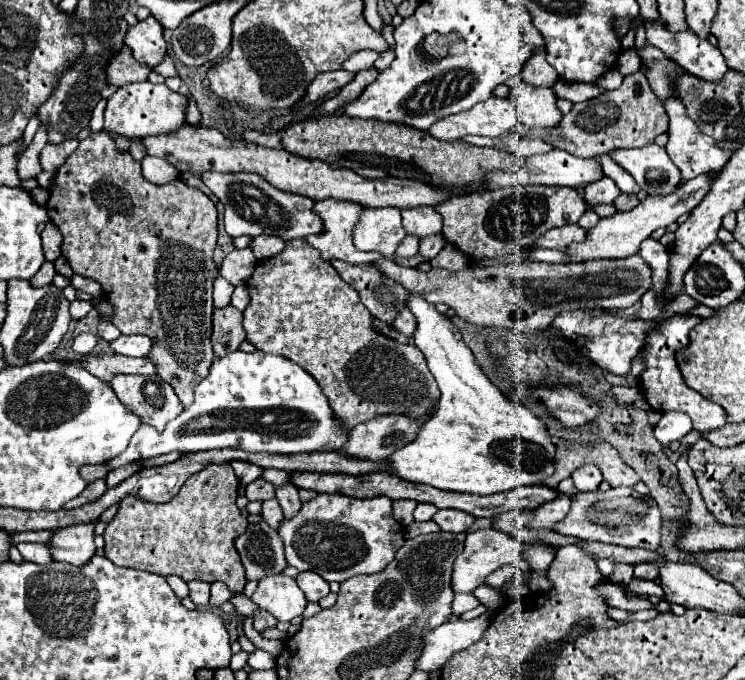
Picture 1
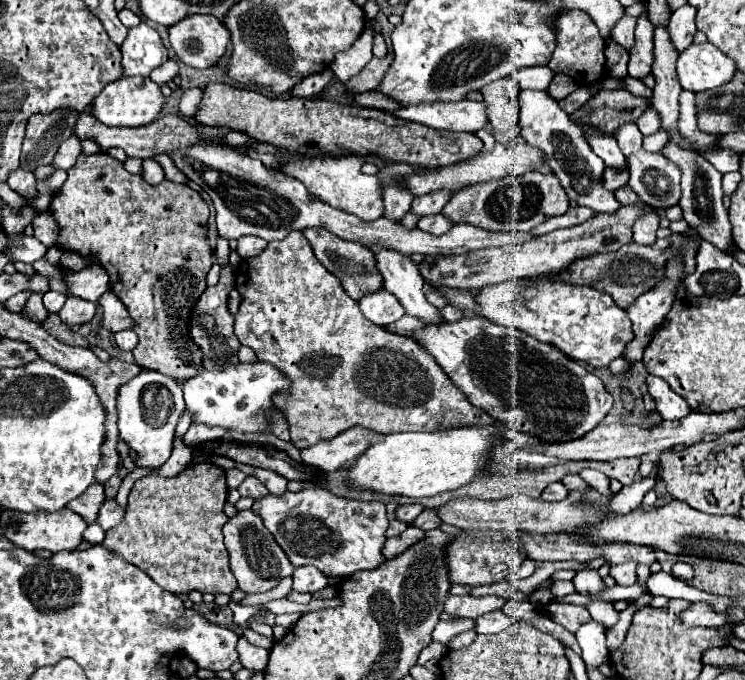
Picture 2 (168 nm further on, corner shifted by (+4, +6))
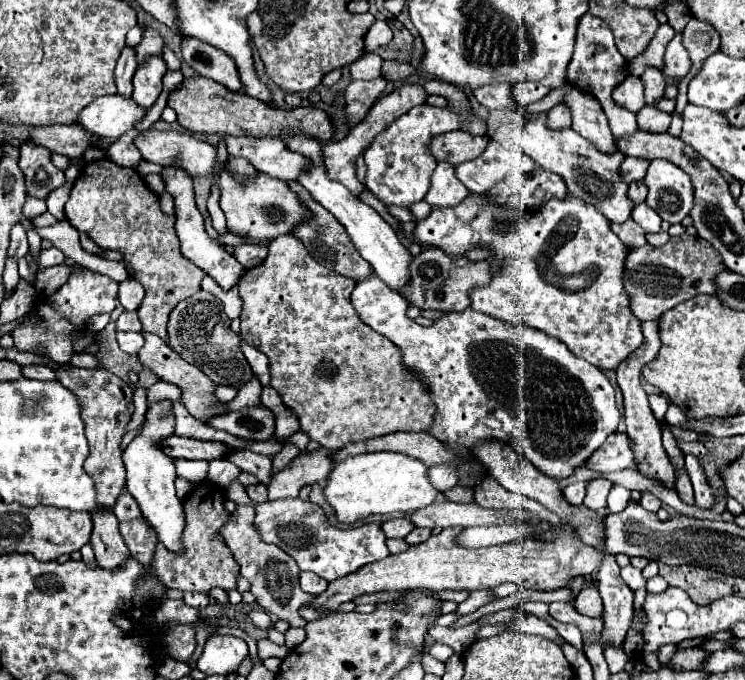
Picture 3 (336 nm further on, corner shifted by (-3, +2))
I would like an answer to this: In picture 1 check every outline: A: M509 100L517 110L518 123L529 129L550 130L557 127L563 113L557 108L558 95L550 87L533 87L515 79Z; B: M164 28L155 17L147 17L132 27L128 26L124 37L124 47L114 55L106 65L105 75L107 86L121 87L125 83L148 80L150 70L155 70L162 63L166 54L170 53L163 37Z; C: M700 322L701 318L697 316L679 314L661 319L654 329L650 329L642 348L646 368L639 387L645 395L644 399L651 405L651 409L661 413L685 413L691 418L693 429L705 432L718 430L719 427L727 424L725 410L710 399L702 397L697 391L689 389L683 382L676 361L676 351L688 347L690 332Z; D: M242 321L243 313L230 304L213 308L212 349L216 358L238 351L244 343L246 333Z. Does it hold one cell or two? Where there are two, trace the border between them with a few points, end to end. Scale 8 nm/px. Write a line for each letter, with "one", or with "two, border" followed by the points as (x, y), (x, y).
A: one
B: two, border (124, 46), (137, 61), (142, 65), (146, 65), (149, 70)
C: one
D: one

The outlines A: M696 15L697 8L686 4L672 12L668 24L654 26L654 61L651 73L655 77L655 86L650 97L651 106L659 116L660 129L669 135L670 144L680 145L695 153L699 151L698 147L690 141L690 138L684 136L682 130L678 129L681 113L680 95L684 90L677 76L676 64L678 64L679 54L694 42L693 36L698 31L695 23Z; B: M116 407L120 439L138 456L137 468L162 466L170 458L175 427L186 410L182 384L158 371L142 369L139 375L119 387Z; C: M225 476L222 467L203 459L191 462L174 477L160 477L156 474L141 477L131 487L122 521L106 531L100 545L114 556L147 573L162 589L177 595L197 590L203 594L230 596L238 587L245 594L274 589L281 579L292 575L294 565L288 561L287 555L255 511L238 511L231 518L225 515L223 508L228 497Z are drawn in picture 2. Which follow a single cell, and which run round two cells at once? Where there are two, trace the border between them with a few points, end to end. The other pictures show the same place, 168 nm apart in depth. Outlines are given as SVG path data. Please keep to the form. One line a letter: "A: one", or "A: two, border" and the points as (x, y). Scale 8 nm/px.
A: two, border (668, 24), (668, 34), (678, 54)
B: one
C: two, border (230, 518), (222, 527), (223, 543), (229, 558), (230, 571), (238, 586)

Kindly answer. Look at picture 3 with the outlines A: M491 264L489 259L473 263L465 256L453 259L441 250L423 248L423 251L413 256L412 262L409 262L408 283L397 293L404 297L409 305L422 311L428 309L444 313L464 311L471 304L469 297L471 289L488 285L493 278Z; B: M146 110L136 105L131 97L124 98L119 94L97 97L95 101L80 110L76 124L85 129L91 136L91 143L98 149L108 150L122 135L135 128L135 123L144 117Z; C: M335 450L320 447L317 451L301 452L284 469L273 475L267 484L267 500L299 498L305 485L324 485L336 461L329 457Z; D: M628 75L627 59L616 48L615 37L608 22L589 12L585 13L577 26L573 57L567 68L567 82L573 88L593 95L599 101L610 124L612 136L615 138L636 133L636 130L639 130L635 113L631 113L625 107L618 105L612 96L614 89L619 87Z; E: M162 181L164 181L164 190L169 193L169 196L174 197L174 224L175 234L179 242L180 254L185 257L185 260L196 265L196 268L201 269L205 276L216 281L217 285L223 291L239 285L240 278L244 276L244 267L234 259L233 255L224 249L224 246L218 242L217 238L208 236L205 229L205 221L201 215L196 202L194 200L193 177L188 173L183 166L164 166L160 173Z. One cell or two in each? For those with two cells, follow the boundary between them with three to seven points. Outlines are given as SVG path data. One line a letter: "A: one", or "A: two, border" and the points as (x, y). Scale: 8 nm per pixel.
A: one
B: one
C: one
D: one
E: one

